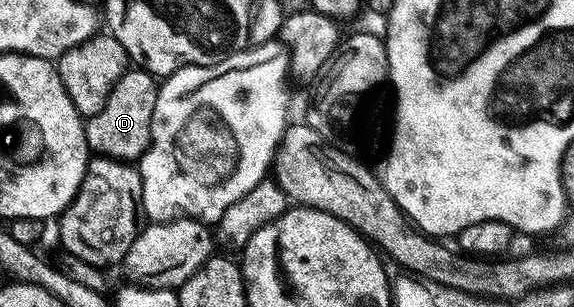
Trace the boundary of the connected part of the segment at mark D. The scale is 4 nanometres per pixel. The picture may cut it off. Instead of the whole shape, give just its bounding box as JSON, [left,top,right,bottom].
[84,69,158,161]

